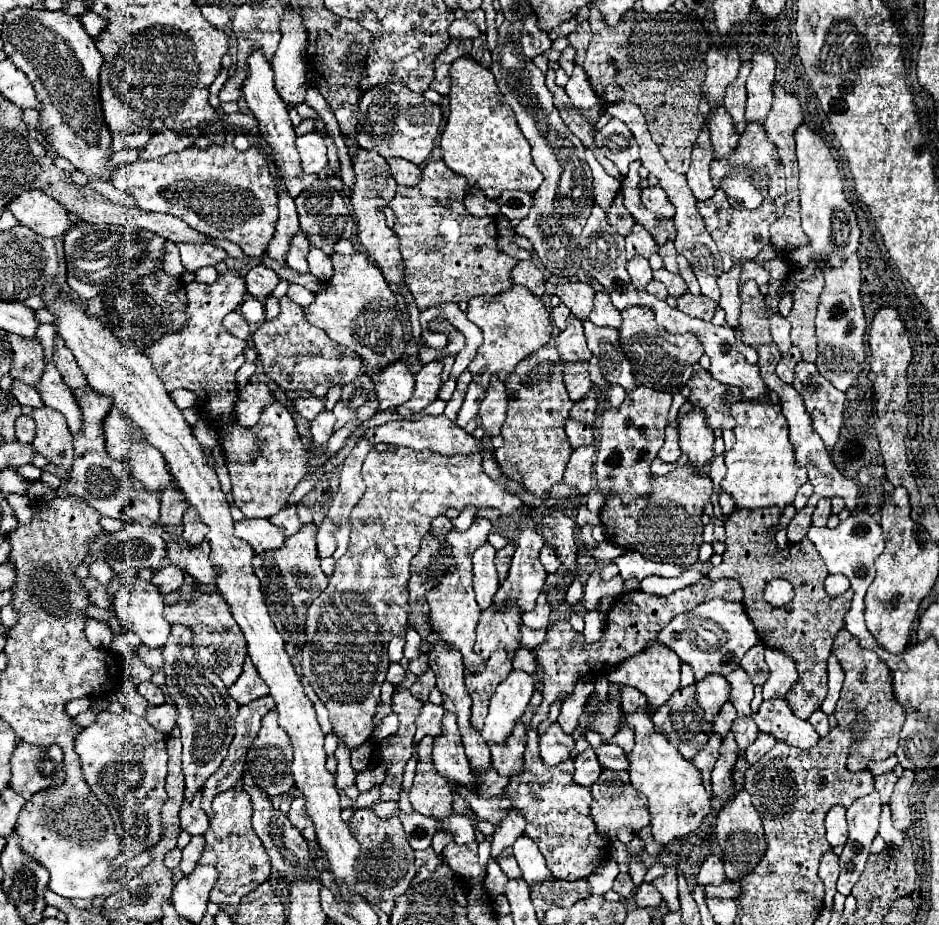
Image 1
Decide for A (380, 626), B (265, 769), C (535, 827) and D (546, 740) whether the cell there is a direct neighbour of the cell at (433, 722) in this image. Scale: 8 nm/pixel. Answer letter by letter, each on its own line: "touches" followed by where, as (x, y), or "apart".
A: apart
B: apart
C: apart
D: apart

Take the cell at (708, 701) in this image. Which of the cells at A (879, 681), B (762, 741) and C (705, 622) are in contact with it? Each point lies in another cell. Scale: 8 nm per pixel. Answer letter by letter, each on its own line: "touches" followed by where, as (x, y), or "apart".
A: apart
B: apart
C: touches (710, 674)

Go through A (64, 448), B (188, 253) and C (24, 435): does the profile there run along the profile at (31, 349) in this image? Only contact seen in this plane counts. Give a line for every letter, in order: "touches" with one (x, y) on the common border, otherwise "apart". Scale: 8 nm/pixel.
A: apart
B: apart
C: apart

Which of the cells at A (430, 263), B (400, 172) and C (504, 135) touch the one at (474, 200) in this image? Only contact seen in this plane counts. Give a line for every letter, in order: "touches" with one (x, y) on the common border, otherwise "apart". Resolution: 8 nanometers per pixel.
A: touches (468, 211)
B: apart
C: touches (483, 191)

